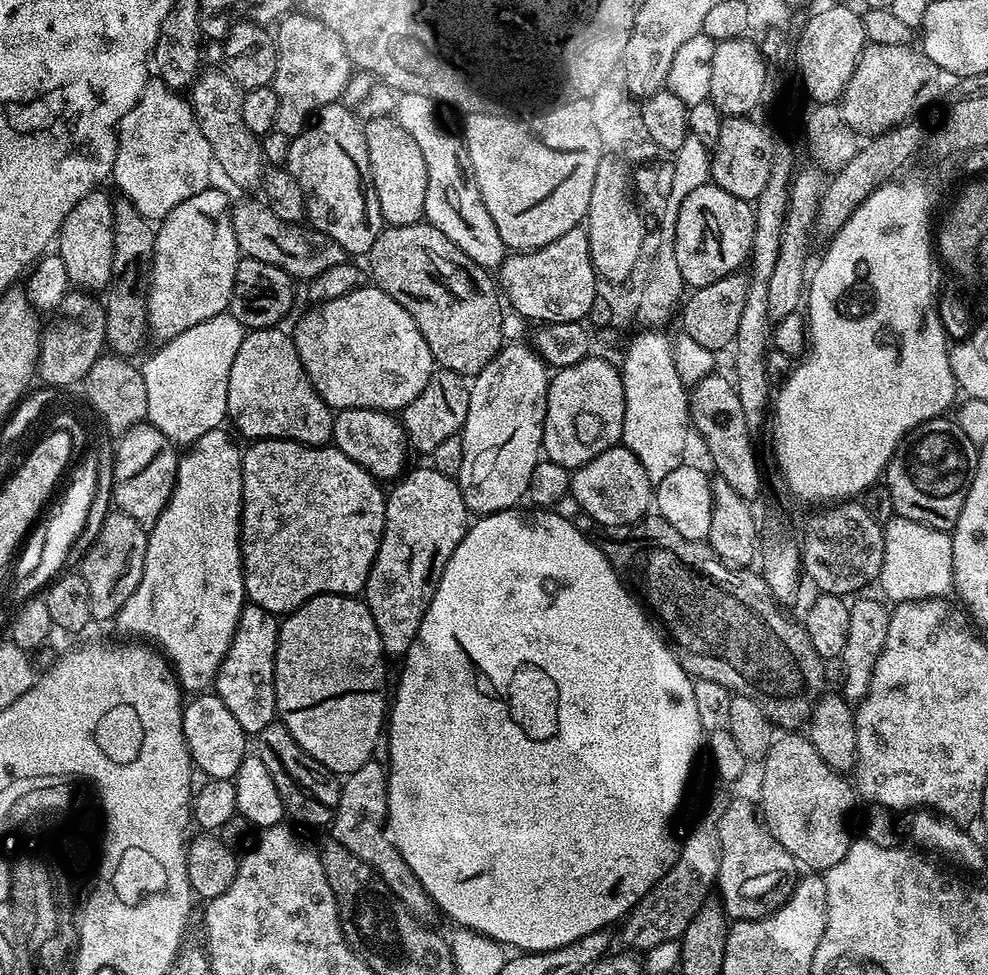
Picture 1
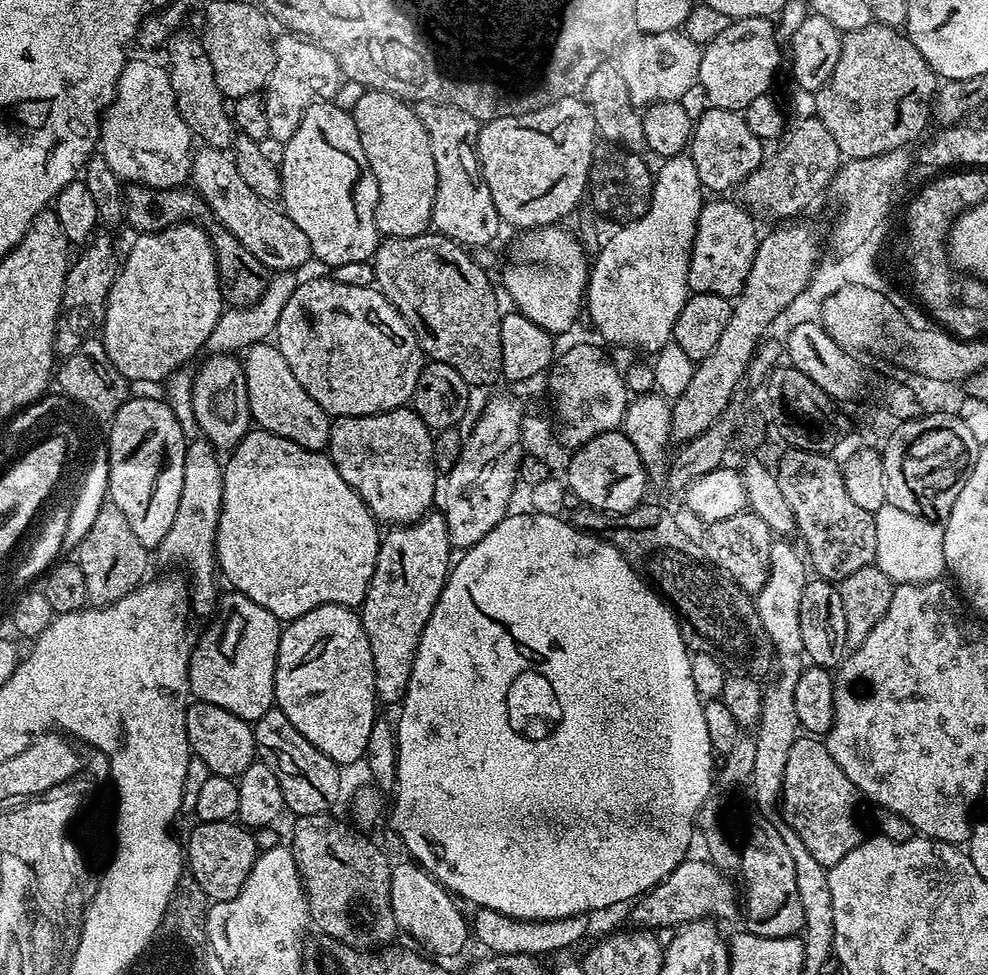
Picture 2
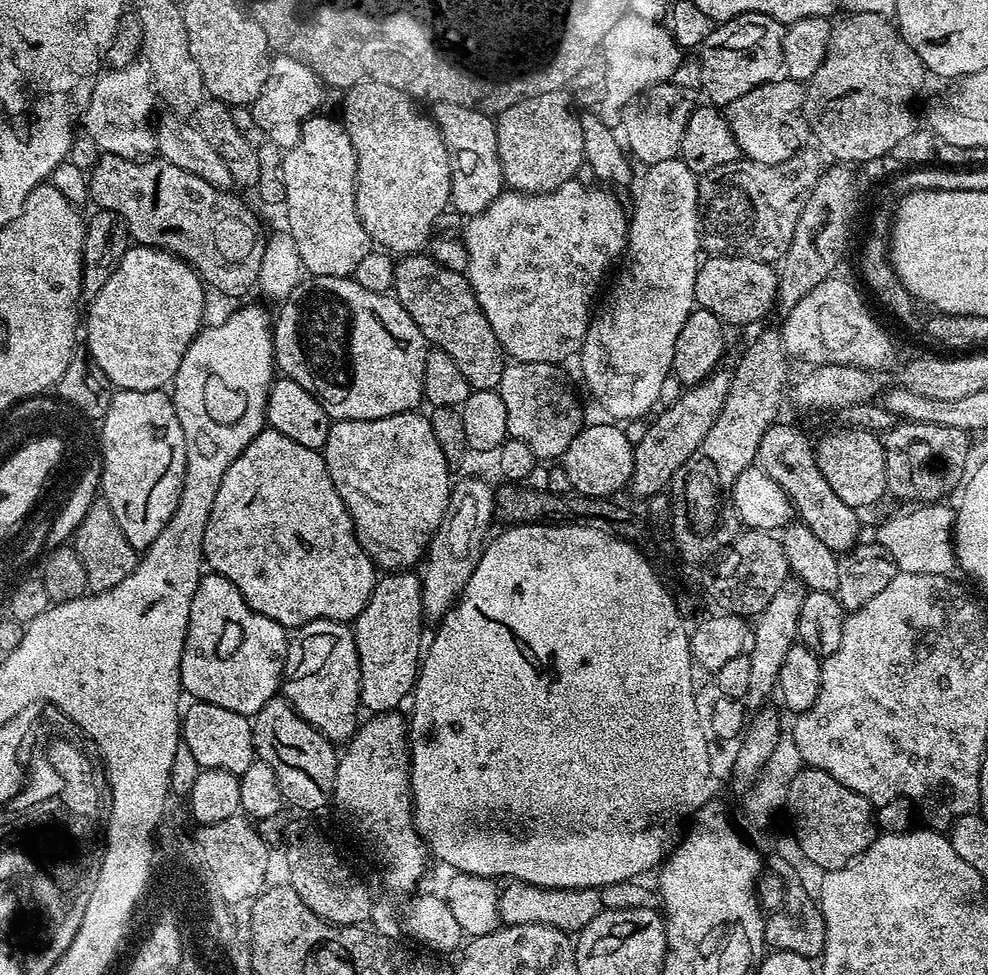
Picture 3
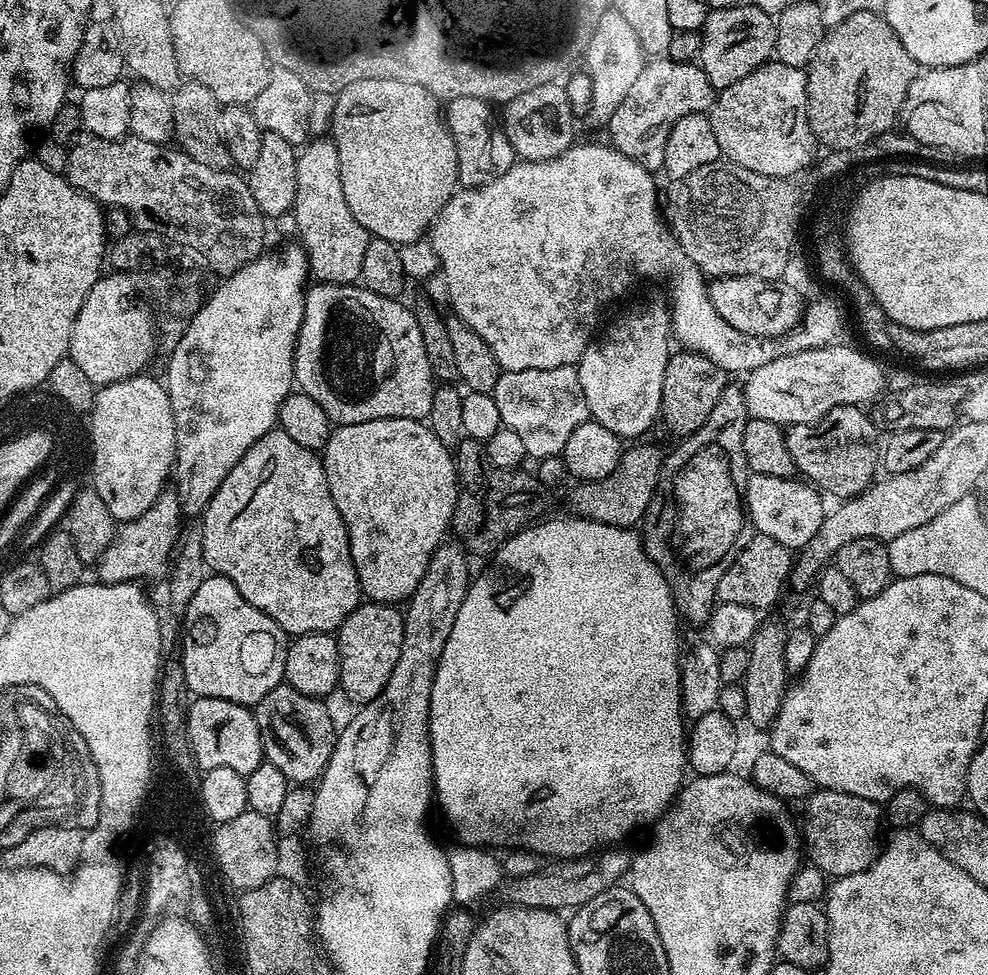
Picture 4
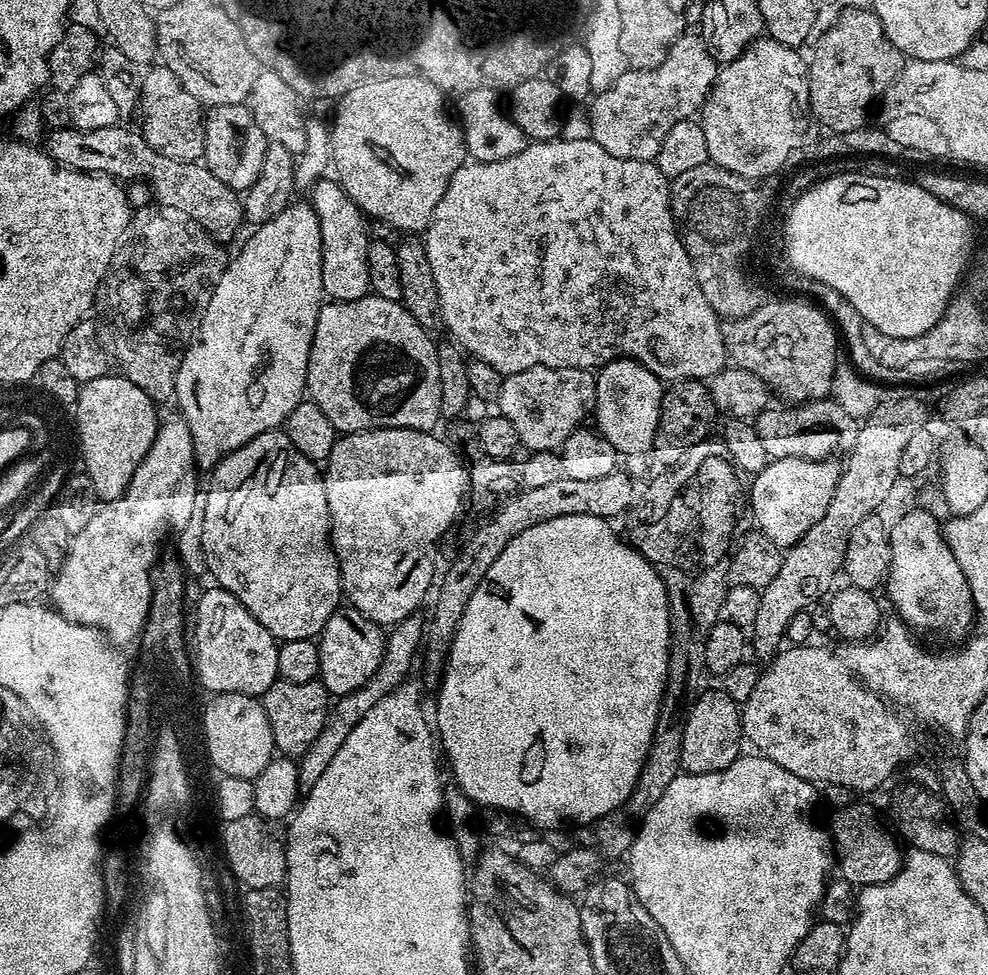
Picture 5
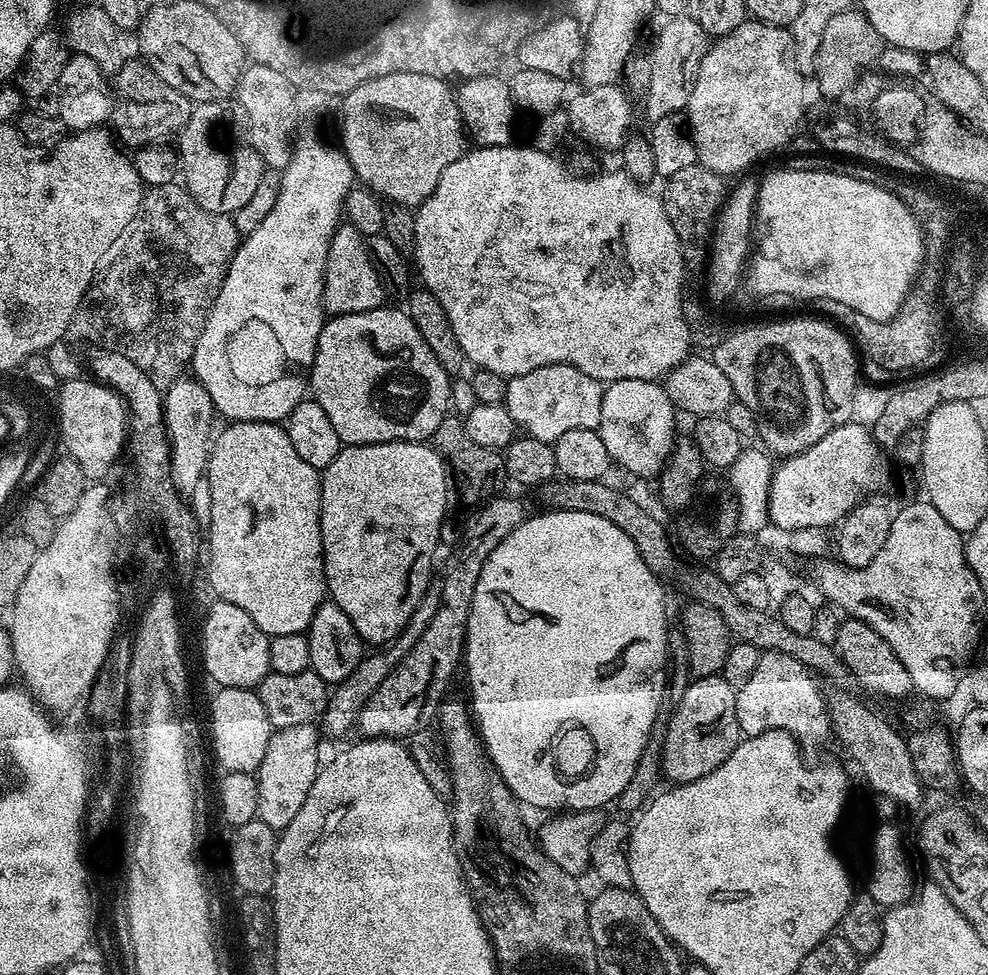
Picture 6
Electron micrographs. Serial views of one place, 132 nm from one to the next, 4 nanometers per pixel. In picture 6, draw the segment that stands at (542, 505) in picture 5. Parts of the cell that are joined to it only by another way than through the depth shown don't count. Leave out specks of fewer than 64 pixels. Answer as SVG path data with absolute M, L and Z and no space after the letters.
M493 495L475 509L472 521L464 528L464 537L456 544L456 549L444 560L444 577L439 577L442 586L442 602L430 626L422 633L422 638L414 642L410 654L378 686L374 698L366 702L358 718L356 728L364 738L405 738L412 736L428 720L428 711L435 709L438 702L445 699L444 691L452 680L456 668L461 667L464 658L464 642L468 638L468 619L474 602L474 586L486 566L486 558L510 530L514 530L529 515L530 509L516 496Z

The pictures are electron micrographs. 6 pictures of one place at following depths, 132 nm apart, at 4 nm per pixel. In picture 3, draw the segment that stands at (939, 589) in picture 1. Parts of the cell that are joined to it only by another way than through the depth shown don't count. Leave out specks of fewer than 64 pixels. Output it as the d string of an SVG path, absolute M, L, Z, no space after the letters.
M924 502L909 508L912 508L909 512L890 517L888 524L877 530L875 543L881 544L888 551L899 571L952 576L958 568L954 547L956 514L953 505L948 505L948 502Z

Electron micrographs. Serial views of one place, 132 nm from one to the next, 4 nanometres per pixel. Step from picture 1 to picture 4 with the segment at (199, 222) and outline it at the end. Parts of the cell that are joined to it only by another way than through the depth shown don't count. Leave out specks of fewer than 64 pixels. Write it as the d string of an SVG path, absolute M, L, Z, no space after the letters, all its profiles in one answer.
M120 277L105 280L95 292L92 292L88 302L83 305L80 320L76 323L76 334L68 347L68 356L74 362L78 362L78 366L84 371L86 378L90 378L92 384L103 386L141 375L141 364L150 352L151 324L144 308L137 307L135 301L132 300L131 285Z

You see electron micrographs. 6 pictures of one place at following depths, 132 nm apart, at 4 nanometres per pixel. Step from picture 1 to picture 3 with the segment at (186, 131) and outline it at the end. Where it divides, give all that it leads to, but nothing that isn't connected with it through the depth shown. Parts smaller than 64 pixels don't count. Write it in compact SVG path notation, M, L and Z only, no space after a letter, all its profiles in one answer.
M143 63L101 71L84 106L83 131L94 138L101 153L118 154L127 160L151 157L156 152L156 129L152 121L155 104L158 104L156 87Z

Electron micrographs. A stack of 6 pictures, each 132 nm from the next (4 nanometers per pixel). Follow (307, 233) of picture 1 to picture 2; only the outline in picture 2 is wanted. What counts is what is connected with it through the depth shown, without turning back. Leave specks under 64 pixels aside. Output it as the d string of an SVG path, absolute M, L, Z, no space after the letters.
M200 146L192 157L190 184L204 199L215 223L234 234L258 262L265 264L273 273L299 270L307 260L313 259L306 234L294 226L294 222L275 203L258 198L250 186L246 186L242 174L238 174L235 159L225 149Z

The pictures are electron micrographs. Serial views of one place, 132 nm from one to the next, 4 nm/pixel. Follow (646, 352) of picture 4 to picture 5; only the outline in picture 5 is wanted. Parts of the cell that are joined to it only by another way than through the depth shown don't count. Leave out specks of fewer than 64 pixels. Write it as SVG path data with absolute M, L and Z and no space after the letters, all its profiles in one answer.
M611 360L595 373L596 406L595 427L600 435L614 446L621 457L640 456L652 452L658 414L662 406L665 385L646 366L637 360Z

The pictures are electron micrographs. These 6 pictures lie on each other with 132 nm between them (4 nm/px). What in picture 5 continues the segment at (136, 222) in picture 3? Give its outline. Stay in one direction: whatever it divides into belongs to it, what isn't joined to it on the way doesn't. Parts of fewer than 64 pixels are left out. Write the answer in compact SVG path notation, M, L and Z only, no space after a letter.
M71 126L54 128L47 133L42 148L43 151L53 156L62 166L73 168L79 172L94 172L101 176L113 177L121 182L147 181L157 205L165 204L165 206L160 205L165 209L177 208L181 212L177 212L181 217L187 218L200 228L205 228L214 239L228 242L228 239L239 230L240 224L243 225L245 223L244 206L238 193L230 186L226 186L226 182L218 182L218 178L214 178L212 171L203 163L193 162L187 164L181 160L166 158L162 154L158 154L158 150L150 147L139 131L132 129L131 132L128 128L120 127L113 126L102 130L86 130L85 132L80 128Z

